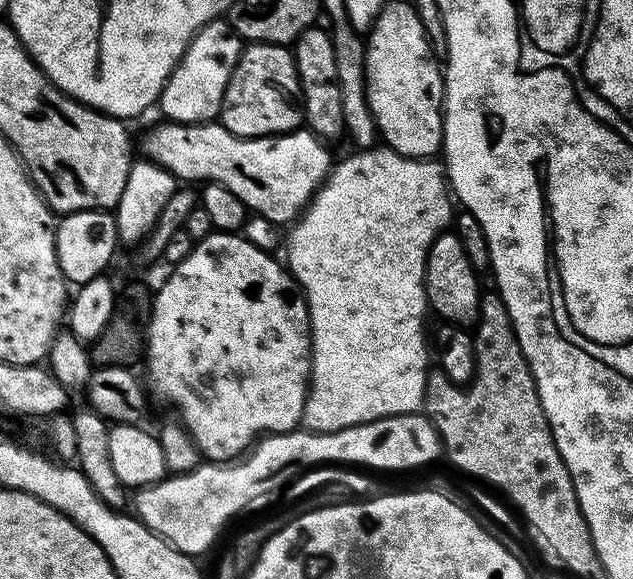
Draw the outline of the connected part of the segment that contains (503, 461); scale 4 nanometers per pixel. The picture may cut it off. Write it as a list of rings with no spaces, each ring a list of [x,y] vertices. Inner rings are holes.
[[[486,291],[482,295],[476,328],[473,345],[477,355],[477,372],[467,387],[451,383],[440,370],[430,371],[425,382],[423,411],[441,435],[444,459],[449,459],[459,471],[481,478],[480,481],[497,487],[506,486],[512,493],[518,513],[529,508],[529,504],[573,504],[576,496],[573,476],[555,446],[549,419],[541,405],[537,384],[533,381],[533,371],[519,346],[507,306],[496,291]]]

